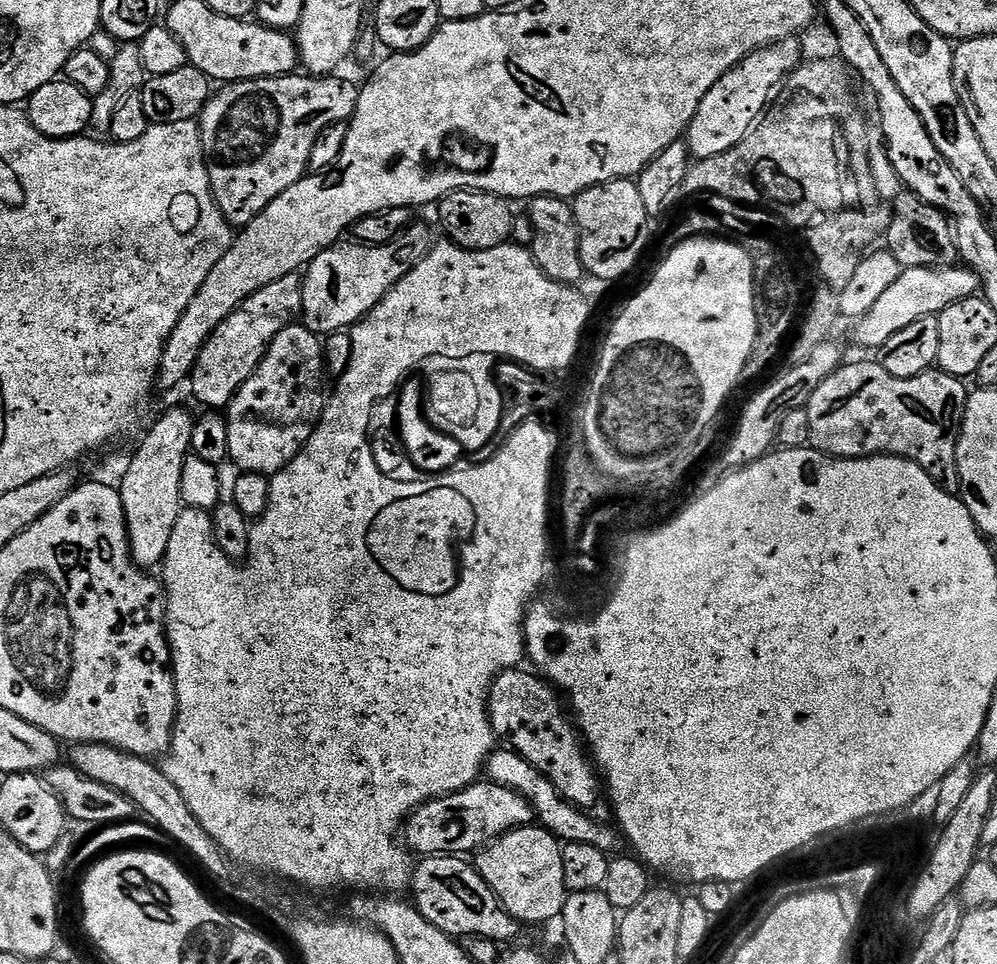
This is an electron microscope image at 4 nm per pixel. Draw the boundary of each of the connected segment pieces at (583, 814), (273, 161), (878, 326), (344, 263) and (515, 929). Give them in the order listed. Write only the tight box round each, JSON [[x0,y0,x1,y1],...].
[[487,747,618,854],[198,74,360,230],[855,266,981,350],[302,222,434,334],[410,854,522,944]]

